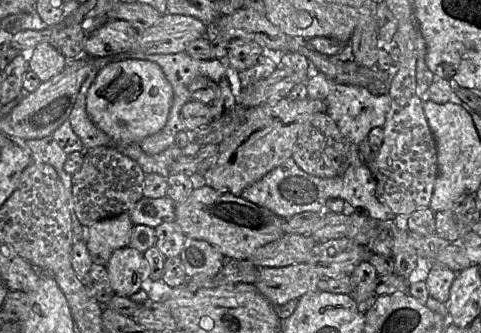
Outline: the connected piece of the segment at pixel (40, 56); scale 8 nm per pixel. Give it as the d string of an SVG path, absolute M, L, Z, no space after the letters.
M41 42L35 47L31 55L29 69L42 82L47 82L60 74L68 62L68 59L54 45L49 42Z

